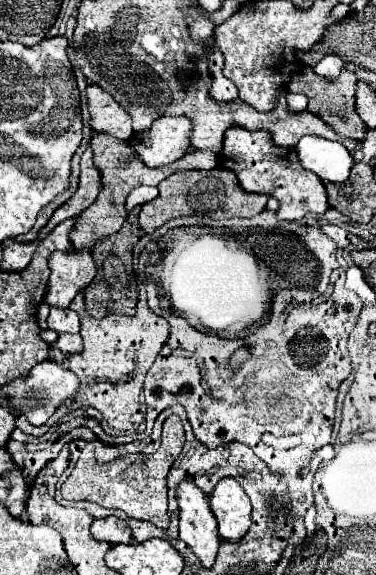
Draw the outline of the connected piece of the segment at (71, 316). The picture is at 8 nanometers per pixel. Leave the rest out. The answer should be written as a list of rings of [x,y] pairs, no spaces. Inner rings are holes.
[[[52,308],[50,316],[48,316],[48,326],[50,326],[50,330],[54,330],[58,334],[80,332],[80,320],[78,320],[76,312],[70,310],[70,308],[64,308],[64,310],[62,308]]]

